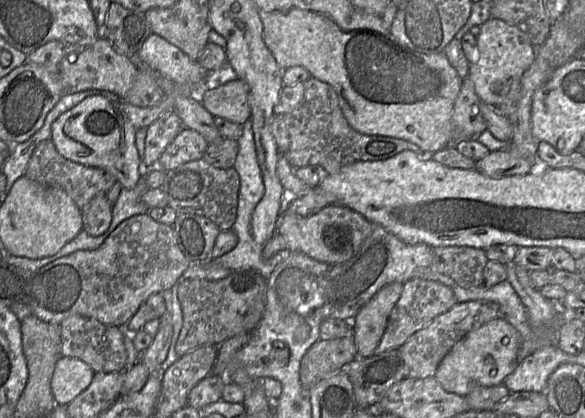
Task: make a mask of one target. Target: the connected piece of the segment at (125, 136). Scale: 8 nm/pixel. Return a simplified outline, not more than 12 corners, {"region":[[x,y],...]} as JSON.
{"region":[[93,95],[52,124],[57,151],[140,177],[136,129],[118,101]]}

